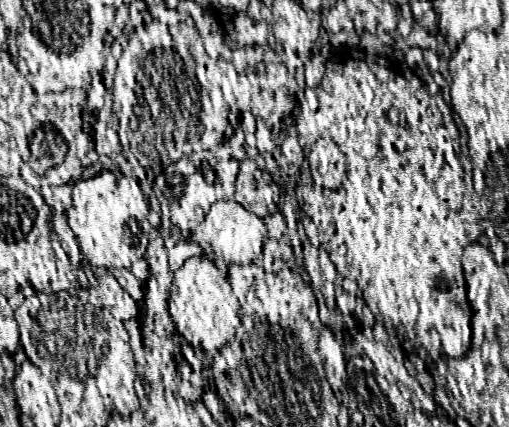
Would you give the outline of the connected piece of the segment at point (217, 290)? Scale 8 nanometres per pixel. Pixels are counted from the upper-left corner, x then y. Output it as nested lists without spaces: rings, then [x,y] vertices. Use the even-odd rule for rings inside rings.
[[[190,257],[180,269],[172,273],[168,313],[174,321],[177,333],[188,341],[195,356],[202,362],[205,351],[216,351],[234,339],[240,327],[240,305],[234,297],[228,279],[204,257]]]

